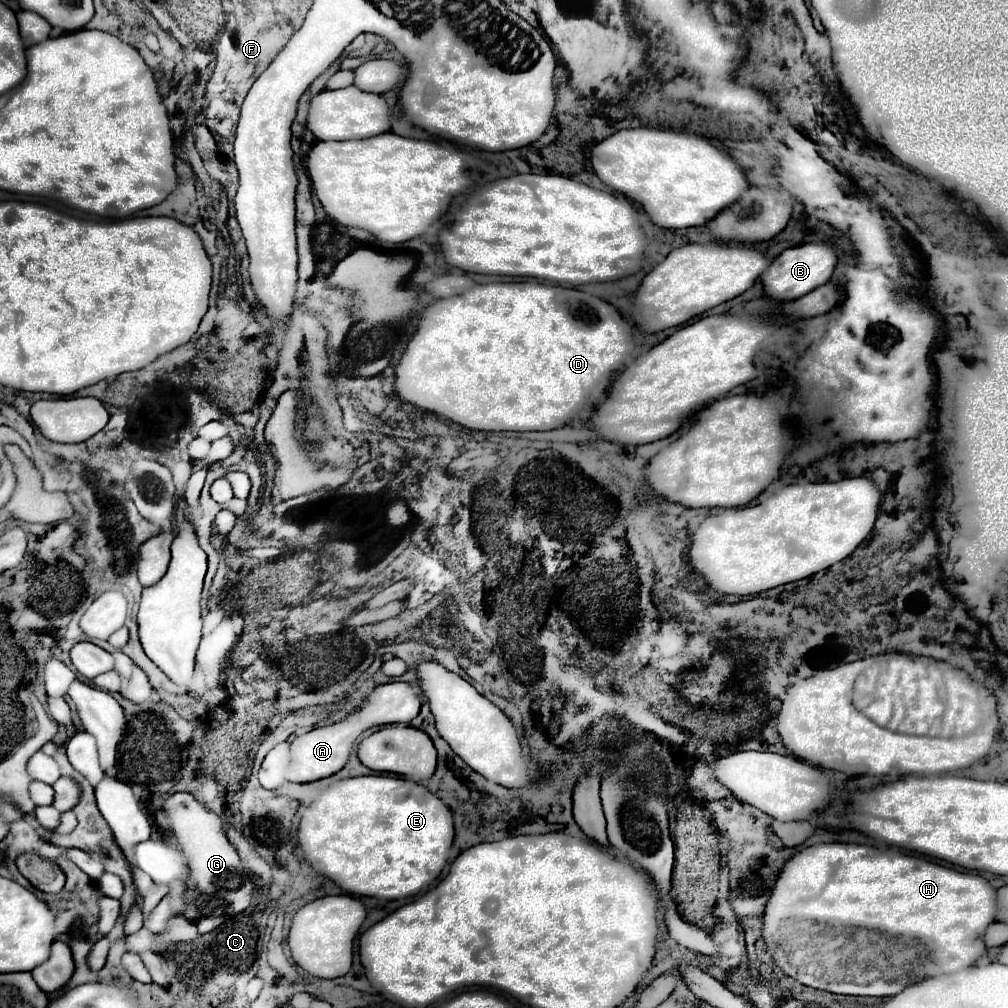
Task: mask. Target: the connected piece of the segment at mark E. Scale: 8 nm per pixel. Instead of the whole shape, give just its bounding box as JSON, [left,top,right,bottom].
[298,776,454,900]

